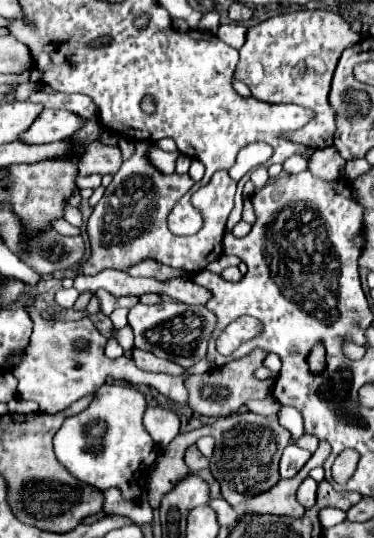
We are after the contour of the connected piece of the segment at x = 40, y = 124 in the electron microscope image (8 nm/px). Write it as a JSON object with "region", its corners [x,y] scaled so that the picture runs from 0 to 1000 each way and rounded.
{"region":[[[126,203],[88,225],[88,232],[51,255],[51,262],[67,262],[67,270],[120,270],[131,262],[163,262],[184,255],[195,243],[217,236],[222,221],[190,206],[142,206]]]}

